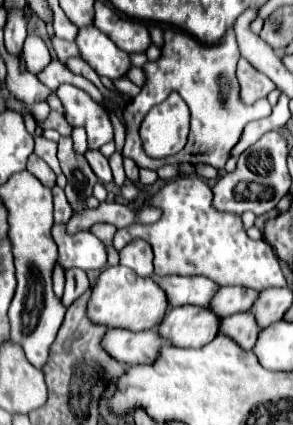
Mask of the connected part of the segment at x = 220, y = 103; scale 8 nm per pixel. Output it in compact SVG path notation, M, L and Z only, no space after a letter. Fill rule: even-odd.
M164 28L164 44L162 44L162 54L154 62L144 64L144 76L146 82L140 90L138 96L134 96L126 108L124 108L124 122L126 122L126 142L122 154L126 158L132 158L138 168L150 168L156 170L164 164L180 164L180 162L190 162L190 164L208 164L218 170L224 168L226 160L230 158L232 148L240 142L242 130L250 120L260 120L270 116L272 106L268 100L260 100L252 106L240 102L240 84L236 80L236 62L240 58L238 46L234 32L228 30L220 42L206 46L200 40L196 40L192 34L176 30L176 28ZM222 80L228 80L228 94L222 90ZM170 92L178 92L182 100L188 104L190 114L192 114L192 128L188 136L188 144L180 150L180 154L174 154L170 158L154 160L144 154L140 148L140 138L138 138L138 126L142 118L150 112L152 106L164 102Z

